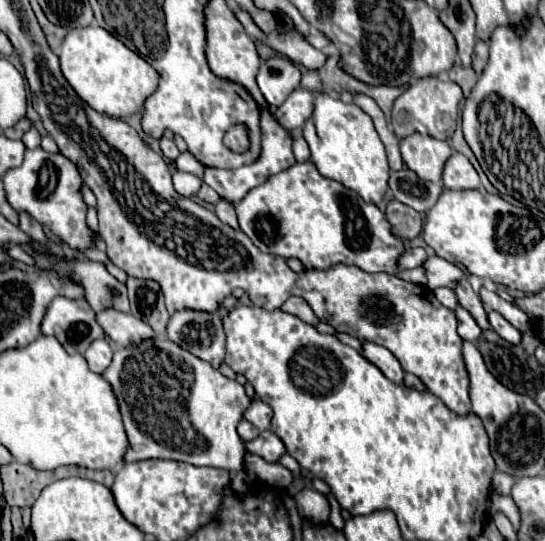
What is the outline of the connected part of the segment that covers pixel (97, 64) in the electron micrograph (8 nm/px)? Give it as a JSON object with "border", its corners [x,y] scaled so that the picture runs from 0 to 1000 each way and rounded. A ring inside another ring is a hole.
{"border":[[[185,48],[127,55],[108,92],[108,115],[119,148],[141,177],[171,203],[211,218],[233,218],[255,207],[255,200],[262,200],[262,185],[284,170],[292,152],[292,137],[277,118]]]}

